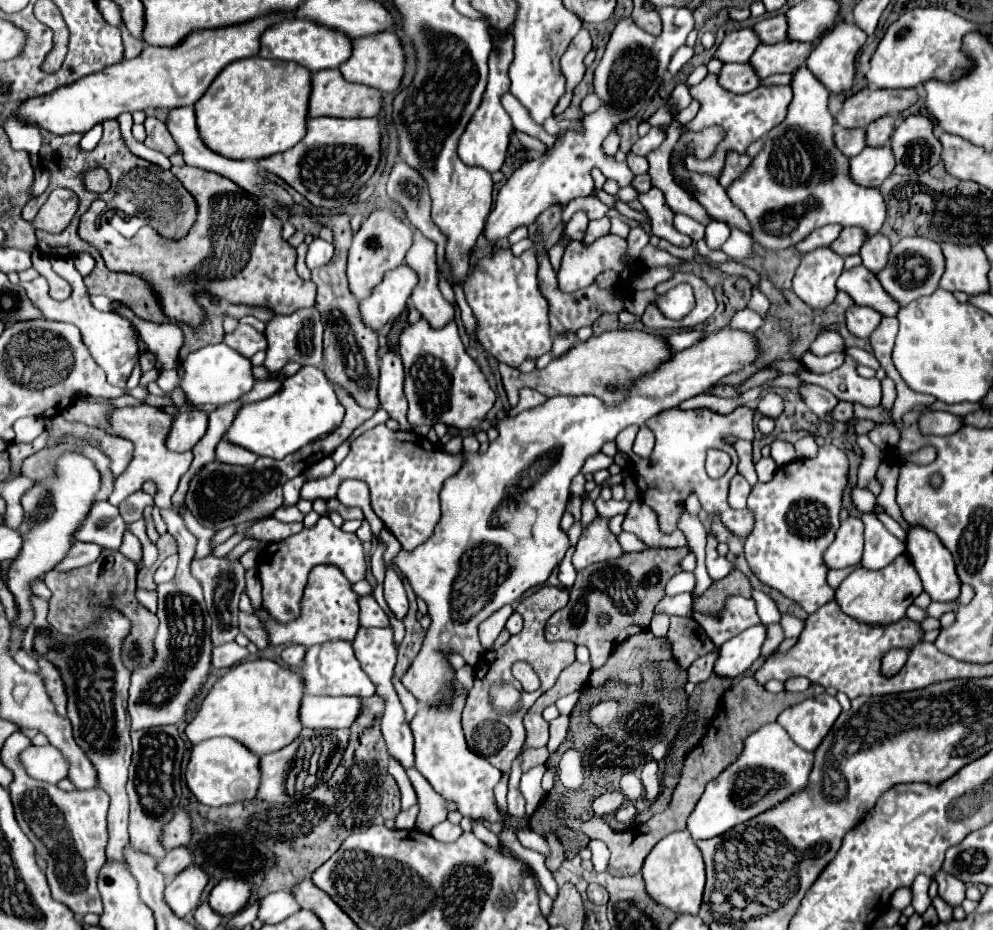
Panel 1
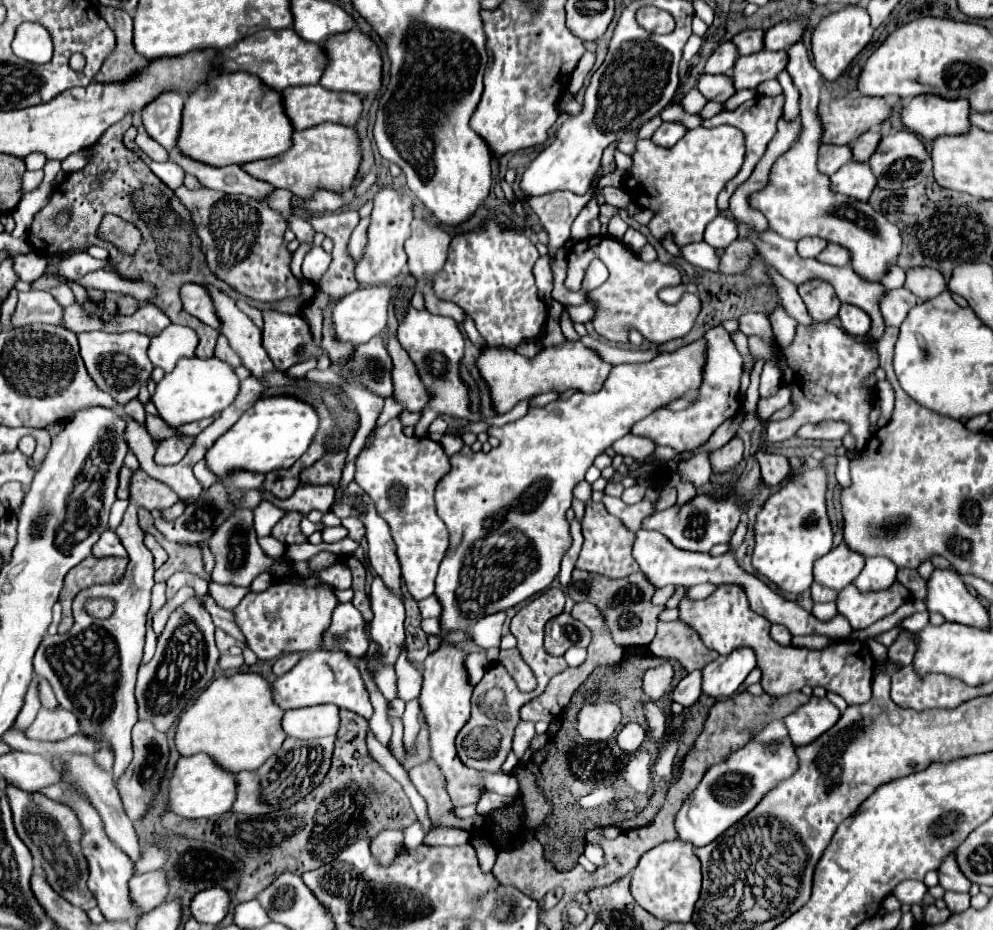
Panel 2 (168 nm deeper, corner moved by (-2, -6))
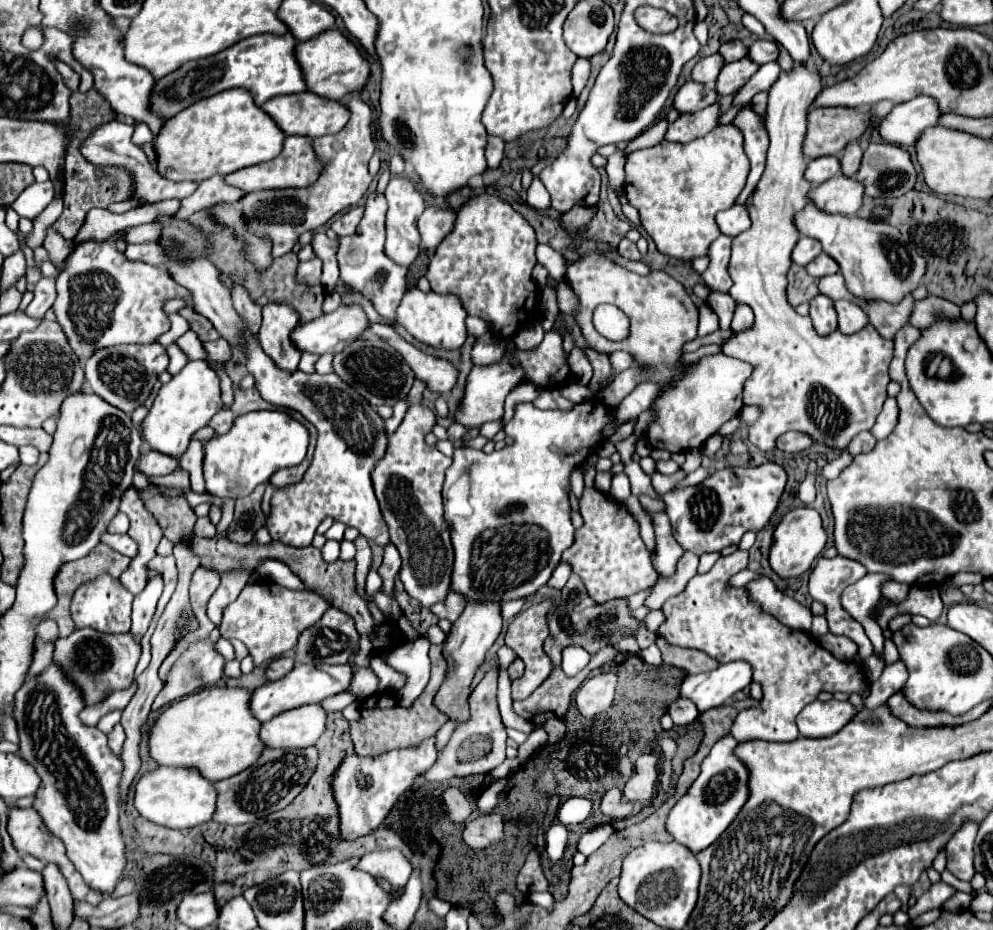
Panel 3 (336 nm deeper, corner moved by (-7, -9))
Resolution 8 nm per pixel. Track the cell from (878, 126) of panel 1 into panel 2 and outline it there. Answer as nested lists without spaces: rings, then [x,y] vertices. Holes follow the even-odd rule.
[[[870,130],[870,132],[864,132],[862,136],[858,136],[850,144],[852,160],[856,160],[856,162],[868,162],[868,158],[872,156],[872,150],[876,150],[878,142],[880,142],[880,134],[876,130]]]

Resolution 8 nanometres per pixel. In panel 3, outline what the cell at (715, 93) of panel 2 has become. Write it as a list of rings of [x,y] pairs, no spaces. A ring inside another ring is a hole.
[[[687,81],[675,97],[675,109],[679,109],[681,113],[695,113],[695,111],[701,111],[717,103],[717,99],[719,97],[713,87],[705,87],[705,85],[697,85],[695,81]]]

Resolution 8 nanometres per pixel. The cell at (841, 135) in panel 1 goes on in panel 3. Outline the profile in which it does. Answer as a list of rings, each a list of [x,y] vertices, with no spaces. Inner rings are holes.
[[[825,155],[825,157],[817,157],[811,159],[805,171],[805,179],[813,185],[819,185],[831,177],[835,177],[841,171],[841,161],[835,155]]]

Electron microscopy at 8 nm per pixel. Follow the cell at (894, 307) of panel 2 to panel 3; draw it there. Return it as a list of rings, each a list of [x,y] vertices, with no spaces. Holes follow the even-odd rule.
[[[929,295],[925,299],[915,301],[909,323],[917,329],[927,329],[937,317],[947,317],[947,319],[959,317],[959,305],[953,305],[951,301]]]

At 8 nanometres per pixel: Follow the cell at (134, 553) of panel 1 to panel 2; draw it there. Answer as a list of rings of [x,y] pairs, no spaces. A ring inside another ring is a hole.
[[[128,506],[128,512],[124,514],[122,524],[118,526],[116,534],[120,536],[124,548],[128,550],[128,568],[124,572],[124,578],[116,584],[94,584],[86,590],[82,590],[74,598],[74,626],[72,630],[62,636],[46,636],[40,648],[36,650],[34,656],[34,670],[48,680],[52,686],[56,700],[64,710],[70,710],[72,714],[78,716],[80,728],[84,734],[102,734],[100,742],[110,742],[116,758],[114,758],[114,778],[124,774],[132,760],[132,742],[130,742],[130,730],[136,724],[136,698],[134,698],[134,684],[136,684],[136,672],[142,660],[142,648],[144,648],[144,632],[146,632],[146,614],[150,608],[150,590],[154,586],[154,562],[150,550],[144,546],[144,530],[138,526],[138,516],[136,516],[136,506]],[[96,596],[108,596],[116,600],[116,616],[108,620],[94,620],[84,614],[84,598],[96,598]]]

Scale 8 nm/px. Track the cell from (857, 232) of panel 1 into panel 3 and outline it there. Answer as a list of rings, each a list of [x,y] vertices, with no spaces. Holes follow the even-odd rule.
[[[827,253],[817,255],[817,259],[813,259],[805,269],[813,277],[825,277],[825,275],[833,275],[833,273],[839,271],[837,263],[833,263],[833,259]]]

